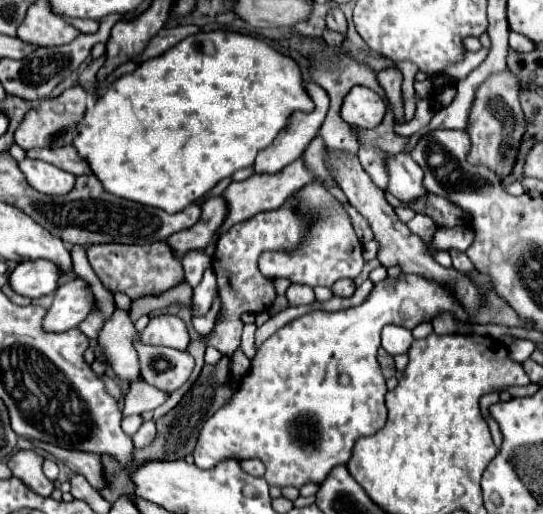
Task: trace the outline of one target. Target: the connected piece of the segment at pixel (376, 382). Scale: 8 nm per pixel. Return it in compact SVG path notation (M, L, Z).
M401 274L399 278L387 276L375 284L369 298L359 306L339 312L311 312L299 320L291 320L281 330L285 334L277 332L263 342L251 362L251 372L243 378L241 390L205 422L193 450L195 464L199 468L213 468L225 458L259 458L265 462L265 480L269 486L301 488L305 482L321 484L335 466L347 464L359 438L373 436L385 426L387 386L377 362L383 326L395 324L413 330L417 324L431 322L443 312L451 312L459 322L469 322L469 314L449 286L417 274Z

